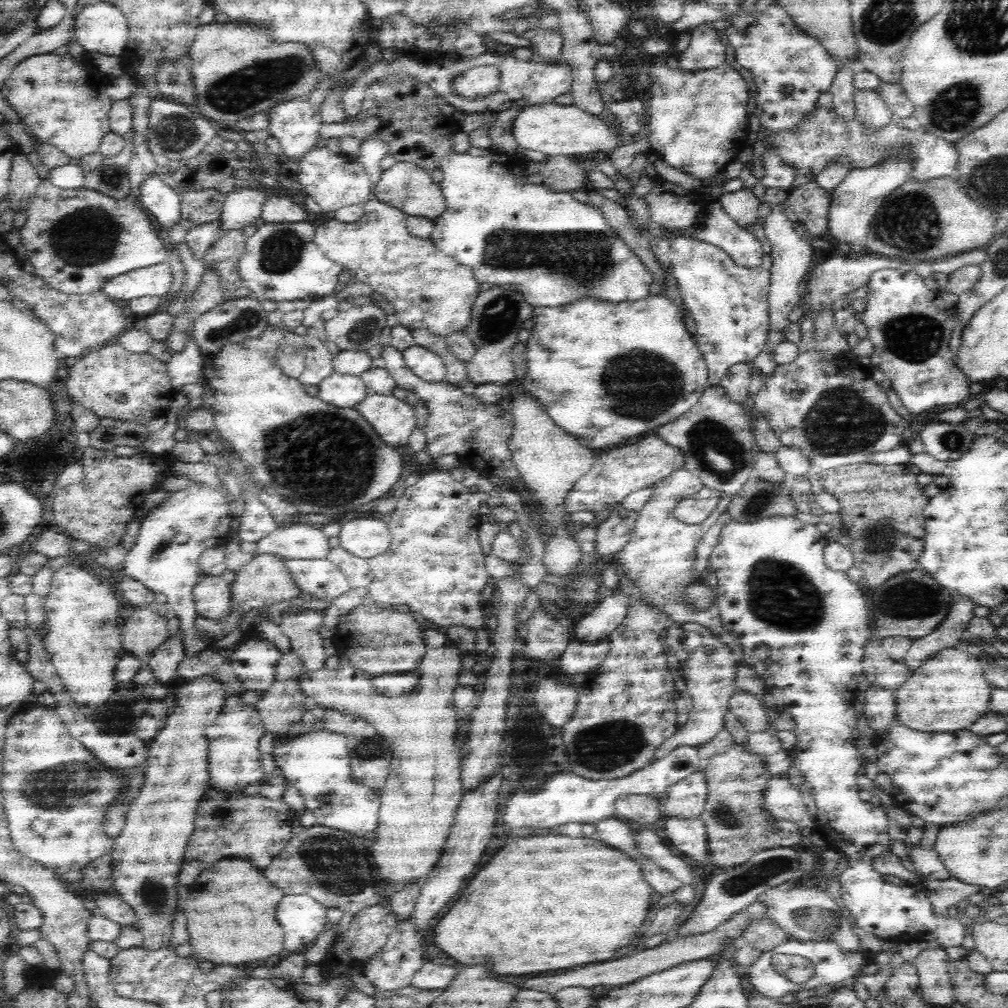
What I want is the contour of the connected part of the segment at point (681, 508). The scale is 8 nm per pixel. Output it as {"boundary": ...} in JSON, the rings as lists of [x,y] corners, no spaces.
{"boundary":[[[702,488],[691,497],[680,500],[672,509],[672,515],[684,525],[699,525],[713,511],[720,498],[721,492]]]}

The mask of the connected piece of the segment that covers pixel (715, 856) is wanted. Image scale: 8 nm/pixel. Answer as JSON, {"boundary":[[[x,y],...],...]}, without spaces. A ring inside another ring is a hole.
{"boundary":[[[743,742],[734,744],[730,752],[714,756],[703,765],[708,779],[707,801],[701,816],[708,841],[708,864],[705,869],[709,872],[705,874],[706,878],[734,866],[744,865],[752,856],[764,850],[782,846],[804,849],[806,838],[798,832],[799,828],[790,828],[790,838],[780,838],[780,832],[768,832],[766,815],[760,809],[760,798],[764,784],[772,774],[761,758],[752,756],[743,749]]]}

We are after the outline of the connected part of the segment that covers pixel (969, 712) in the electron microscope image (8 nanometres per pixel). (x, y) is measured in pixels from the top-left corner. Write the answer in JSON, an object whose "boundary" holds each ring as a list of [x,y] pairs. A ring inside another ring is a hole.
{"boundary":[[[946,648],[928,660],[918,672],[898,688],[900,724],[920,732],[954,732],[968,728],[988,710],[990,684],[984,678],[982,664],[960,648]]]}

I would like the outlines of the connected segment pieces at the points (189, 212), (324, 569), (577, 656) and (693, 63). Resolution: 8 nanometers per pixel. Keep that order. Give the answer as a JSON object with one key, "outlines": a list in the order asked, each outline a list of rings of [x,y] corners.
{"outlines":[[[[202,189],[186,193],[181,198],[179,223],[189,231],[221,216],[225,195],[216,189]]],[[[287,560],[300,591],[334,602],[349,590],[345,574],[331,560]]],[[[608,637],[599,638],[597,641],[580,641],[575,638],[569,642],[560,658],[562,672],[574,678],[576,674],[586,674],[588,670],[598,668],[609,650],[610,639]]],[[[702,24],[694,28],[691,32],[691,42],[682,52],[678,53],[678,68],[684,72],[696,72],[704,69],[713,69],[719,67],[727,61],[730,61],[730,51],[718,40],[718,34],[714,29],[708,27],[708,24]]]]}

